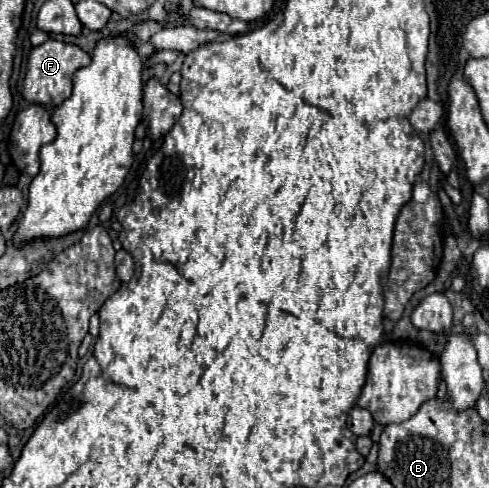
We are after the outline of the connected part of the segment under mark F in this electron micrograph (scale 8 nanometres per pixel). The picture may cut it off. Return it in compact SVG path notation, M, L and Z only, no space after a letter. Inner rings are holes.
M47 39L43 45L37 45L29 53L27 73L23 81L23 97L29 103L39 103L45 107L57 107L71 95L73 73L91 63L91 57L77 45L63 43L57 39Z

